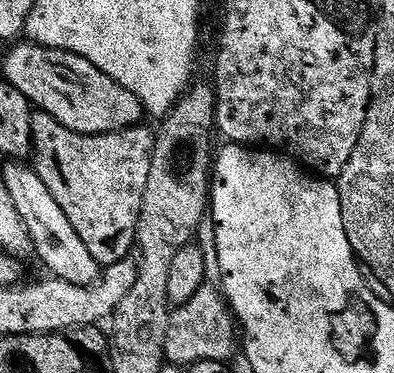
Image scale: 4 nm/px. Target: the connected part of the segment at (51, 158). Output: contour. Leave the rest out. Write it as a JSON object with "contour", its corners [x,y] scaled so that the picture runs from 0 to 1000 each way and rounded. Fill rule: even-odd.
{"contour":[[[89,298],[81,316],[81,448],[109,483],[112,499],[122,499],[132,531],[152,542],[152,563],[173,574],[173,595],[193,606],[193,627],[203,627],[203,638],[223,660],[234,692],[254,702],[317,697],[343,673],[350,587],[365,542],[365,509],[376,509],[376,466],[386,456],[396,362],[388,340],[371,340],[317,343],[302,354],[216,365],[173,349],[173,338],[152,338],[152,327],[142,327],[142,316],[132,316],[117,300]]]}

